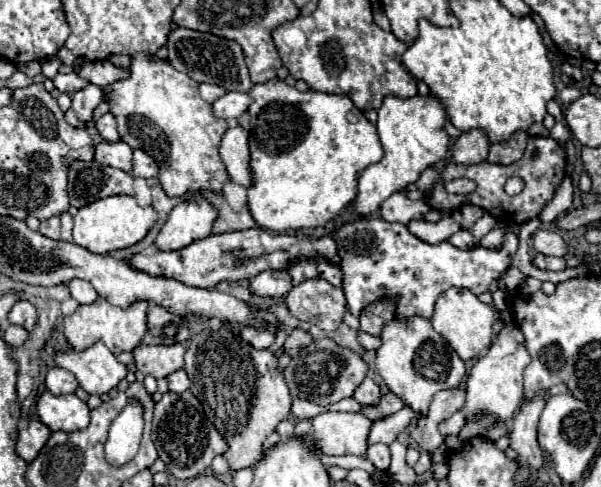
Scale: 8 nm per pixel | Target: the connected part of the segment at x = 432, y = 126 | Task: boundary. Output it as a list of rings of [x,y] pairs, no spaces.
[[[388,96],[380,110],[376,130],[384,148],[384,158],[374,166],[368,166],[358,178],[358,194],[354,202],[354,212],[360,216],[370,216],[380,210],[380,204],[394,192],[404,192],[418,176],[432,164],[440,162],[448,154],[448,134],[444,130],[446,110],[436,96],[414,96],[400,100]]]

